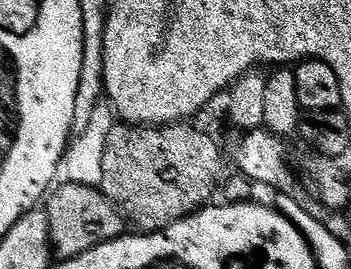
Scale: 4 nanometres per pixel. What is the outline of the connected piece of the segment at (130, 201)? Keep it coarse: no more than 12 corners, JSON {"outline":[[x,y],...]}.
{"outline":[[115,124],[102,194],[161,233],[211,204],[202,129]]}

